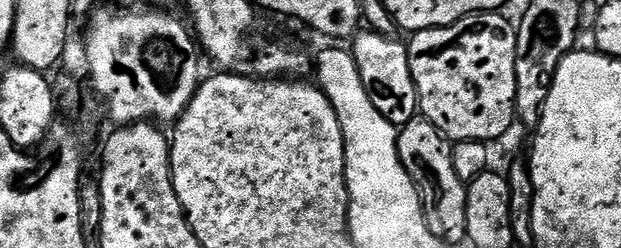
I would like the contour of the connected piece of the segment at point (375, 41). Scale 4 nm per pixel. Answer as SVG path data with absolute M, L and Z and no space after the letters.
M361 31L351 41L350 51L356 60L358 74L362 74L362 82L374 102L374 107L386 117L391 124L403 126L417 119L420 103L418 90L414 86L414 78L410 74L408 61L408 45L380 32Z

